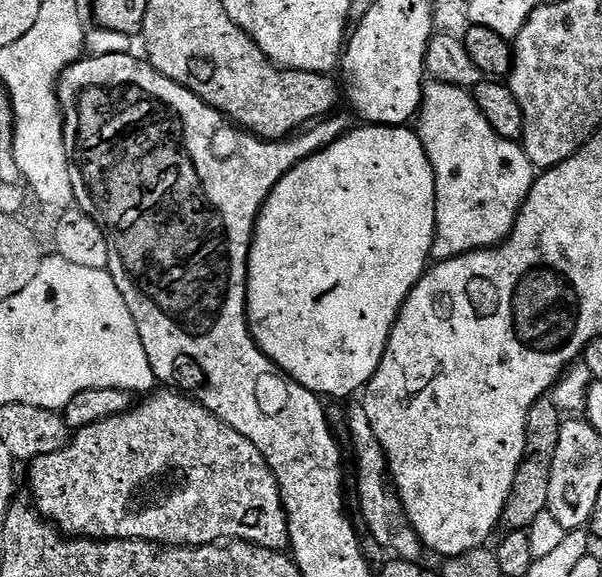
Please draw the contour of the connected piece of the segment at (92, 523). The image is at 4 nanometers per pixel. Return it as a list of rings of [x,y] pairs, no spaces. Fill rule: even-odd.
[[[160,388],[149,393],[141,404],[133,405],[126,414],[110,416],[110,420],[102,420],[98,424],[90,424],[86,428],[75,431],[71,435],[66,448],[54,452],[50,456],[38,456],[33,458],[28,470],[28,486],[36,497],[35,509],[40,511],[40,517],[47,518],[57,530],[68,536],[78,538],[94,538],[107,540],[109,538],[121,538],[130,540],[138,538],[141,542],[154,542],[161,547],[169,546],[211,546],[223,543],[225,540],[239,540],[250,542],[254,546],[270,548],[271,550],[287,551],[290,546],[288,537],[288,513],[284,511],[284,505],[280,499],[280,486],[276,483],[276,477],[266,464],[264,457],[254,448],[246,436],[234,432],[218,416],[214,416],[209,410],[194,398],[187,394],[181,394],[171,388]]]

